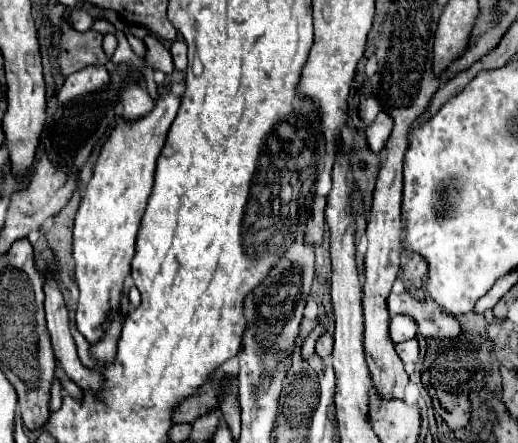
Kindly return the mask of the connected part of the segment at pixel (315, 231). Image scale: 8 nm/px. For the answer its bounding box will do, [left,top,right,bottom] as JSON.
[305,197,327,243]

